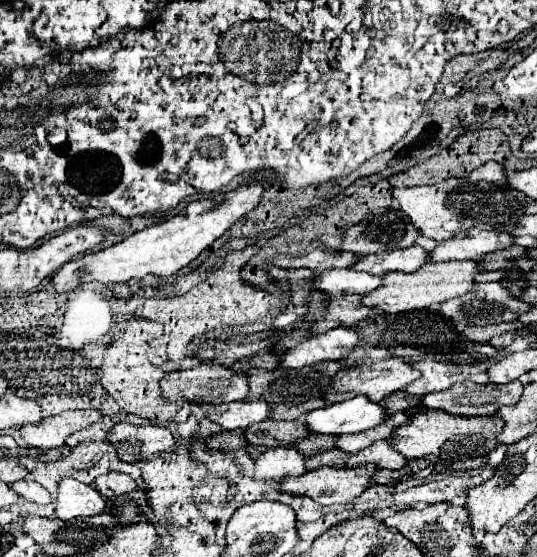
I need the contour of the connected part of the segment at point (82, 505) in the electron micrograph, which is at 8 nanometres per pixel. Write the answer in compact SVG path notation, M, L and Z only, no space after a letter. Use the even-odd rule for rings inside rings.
M66 478L58 484L54 516L60 520L72 520L80 516L96 516L106 510L106 500L94 486L82 484L74 478Z

